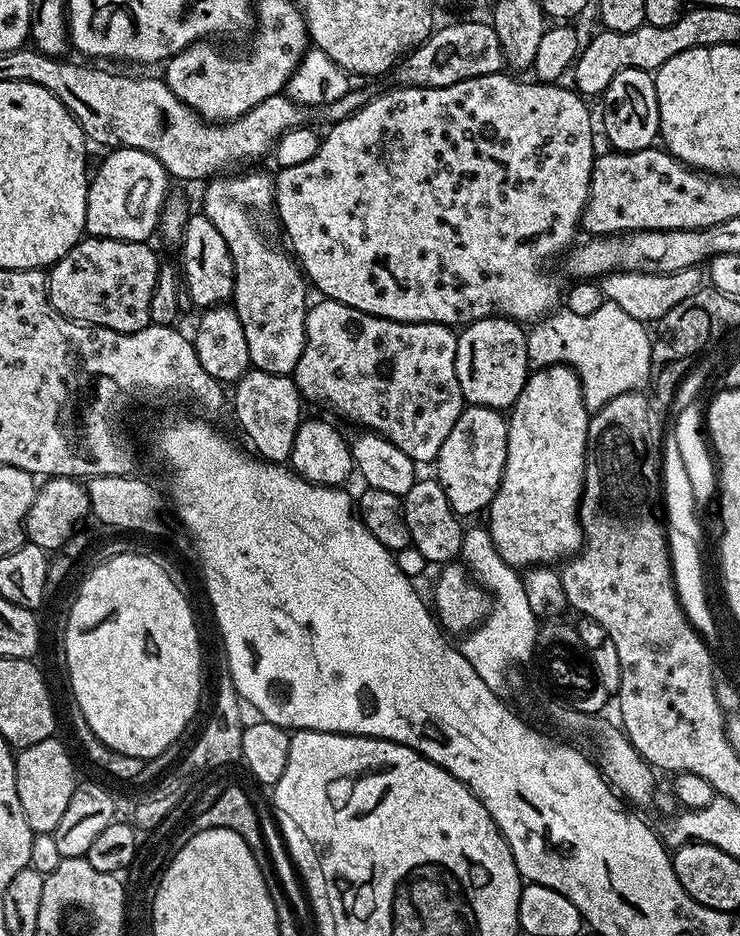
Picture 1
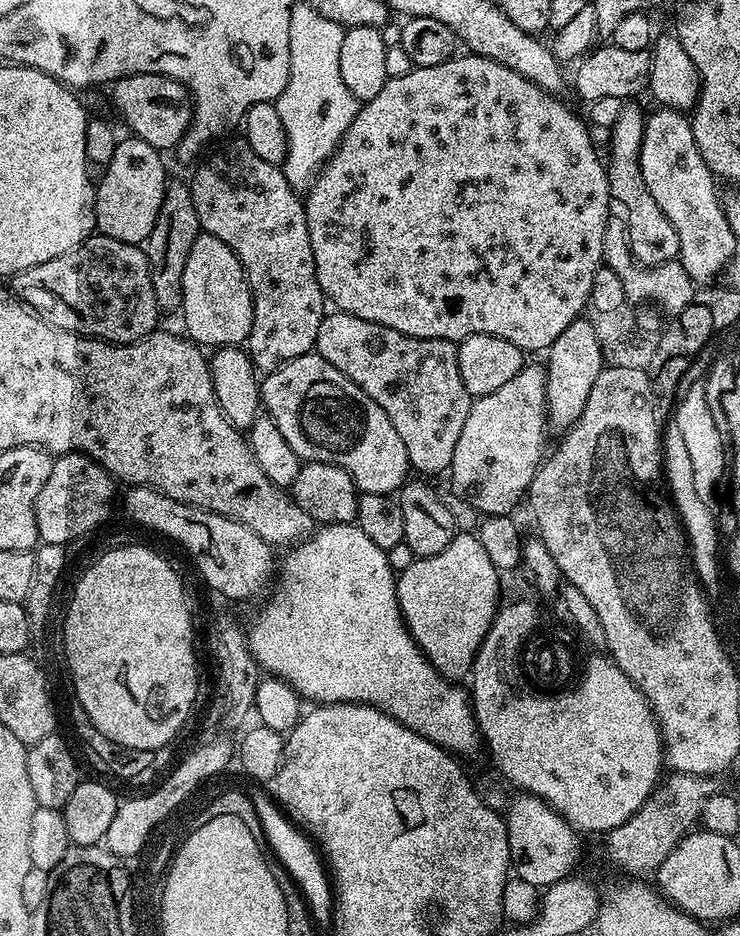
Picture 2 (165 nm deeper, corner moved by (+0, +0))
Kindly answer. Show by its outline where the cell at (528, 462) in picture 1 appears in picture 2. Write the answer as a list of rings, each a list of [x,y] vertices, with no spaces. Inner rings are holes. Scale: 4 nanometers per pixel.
[[[581,318],[570,322],[552,345],[546,349],[546,402],[548,403],[548,422],[553,429],[567,430],[578,422],[582,410],[586,410],[586,398],[594,390],[594,378],[606,367],[606,351],[598,334],[595,333],[593,321]]]

